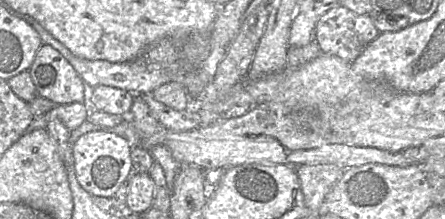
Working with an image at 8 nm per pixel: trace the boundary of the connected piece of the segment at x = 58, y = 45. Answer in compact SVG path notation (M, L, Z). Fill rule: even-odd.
M20 16L27 20L38 32L41 40L57 49L74 67L88 88L98 85L125 89L133 94L152 94L155 89L172 81L175 65L178 63L181 51L180 37L163 37L145 48L142 54L133 61L111 62L108 60L87 60L74 55L59 40L54 38L37 21L30 16Z

